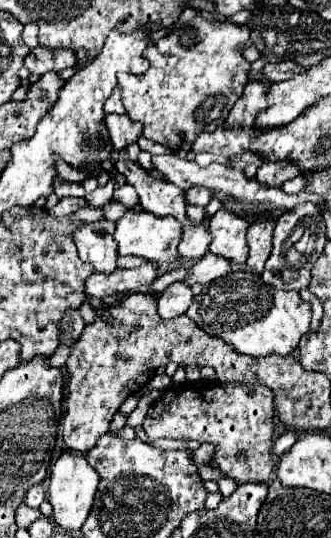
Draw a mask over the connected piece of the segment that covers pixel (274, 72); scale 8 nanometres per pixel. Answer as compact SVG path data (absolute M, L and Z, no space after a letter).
M281 61L281 63L267 63L263 73L269 81L283 81L283 79L289 79L291 75L295 73L303 73L305 67L297 65L295 61Z

